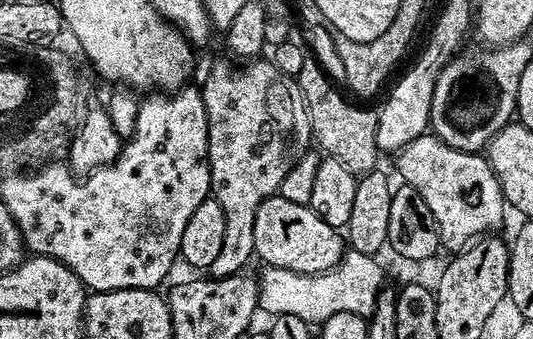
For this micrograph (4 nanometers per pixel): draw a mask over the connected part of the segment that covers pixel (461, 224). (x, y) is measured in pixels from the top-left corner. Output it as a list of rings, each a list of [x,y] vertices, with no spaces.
[[[434,133],[422,134],[420,138],[414,138],[408,146],[398,151],[399,174],[408,182],[410,189],[429,204],[429,212],[433,212],[433,220],[439,229],[439,240],[444,247],[447,246],[451,252],[458,252],[468,245],[472,240],[486,235],[494,226],[503,222],[503,210],[505,203],[501,184],[493,172],[493,168],[487,163],[482,153],[470,150],[458,150],[447,146],[441,139],[435,137]]]

